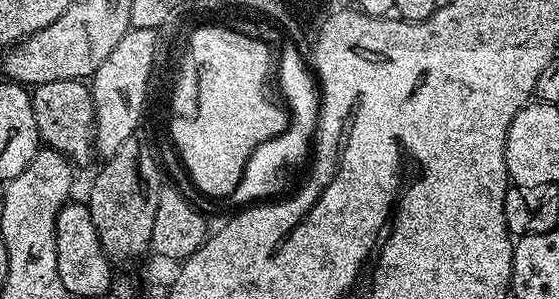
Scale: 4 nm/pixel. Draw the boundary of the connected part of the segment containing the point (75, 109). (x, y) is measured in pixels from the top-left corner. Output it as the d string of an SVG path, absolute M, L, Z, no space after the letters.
M53 80L50 83L38 84L31 90L30 102L39 140L47 148L60 151L75 164L87 164L90 155L92 157L94 153L94 100L91 99L89 86L83 80Z

